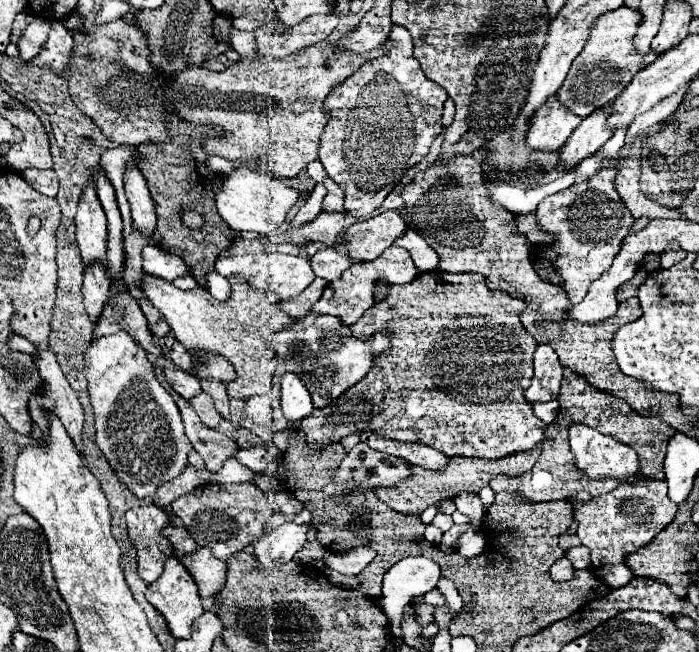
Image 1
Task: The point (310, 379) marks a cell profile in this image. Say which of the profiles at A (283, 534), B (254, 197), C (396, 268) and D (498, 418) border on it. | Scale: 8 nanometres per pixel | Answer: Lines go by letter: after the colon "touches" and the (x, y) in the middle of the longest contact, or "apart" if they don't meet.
A: apart
B: apart
C: touches (331, 315)
D: touches (371, 365)

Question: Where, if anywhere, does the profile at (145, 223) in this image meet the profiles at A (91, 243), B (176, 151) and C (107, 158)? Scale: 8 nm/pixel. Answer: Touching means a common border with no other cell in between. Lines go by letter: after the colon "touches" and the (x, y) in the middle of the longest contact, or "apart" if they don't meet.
A: apart
B: touches (151, 198)
C: touches (124, 193)

